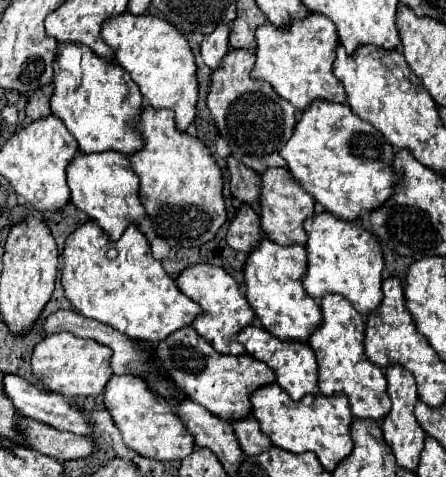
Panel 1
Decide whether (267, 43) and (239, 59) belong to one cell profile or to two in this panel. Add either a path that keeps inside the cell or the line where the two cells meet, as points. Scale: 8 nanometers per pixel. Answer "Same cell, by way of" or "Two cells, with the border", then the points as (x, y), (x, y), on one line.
Two cells, with the border (254, 52), (256, 54), (256, 62), (251, 76), (254, 79), (268, 82), (281, 98), (287, 100), (289, 104), (292, 104), (299, 111), (299, 114)

